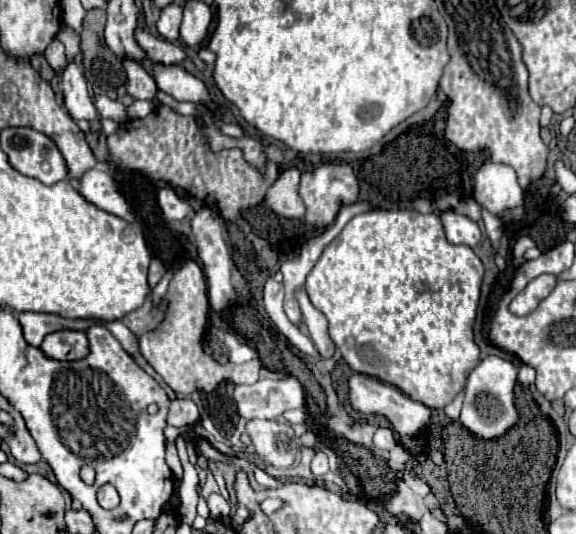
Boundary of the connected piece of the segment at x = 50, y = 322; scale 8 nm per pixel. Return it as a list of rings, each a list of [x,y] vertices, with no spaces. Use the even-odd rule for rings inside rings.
[[[20,313],[18,321],[24,331],[24,339],[28,341],[28,345],[34,345],[34,347],[40,347],[44,335],[68,325],[66,319],[50,313]]]

